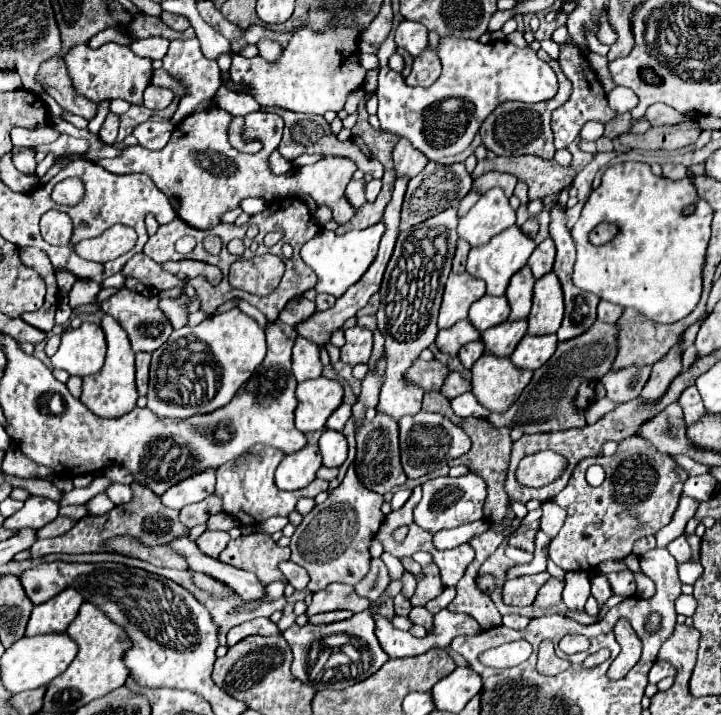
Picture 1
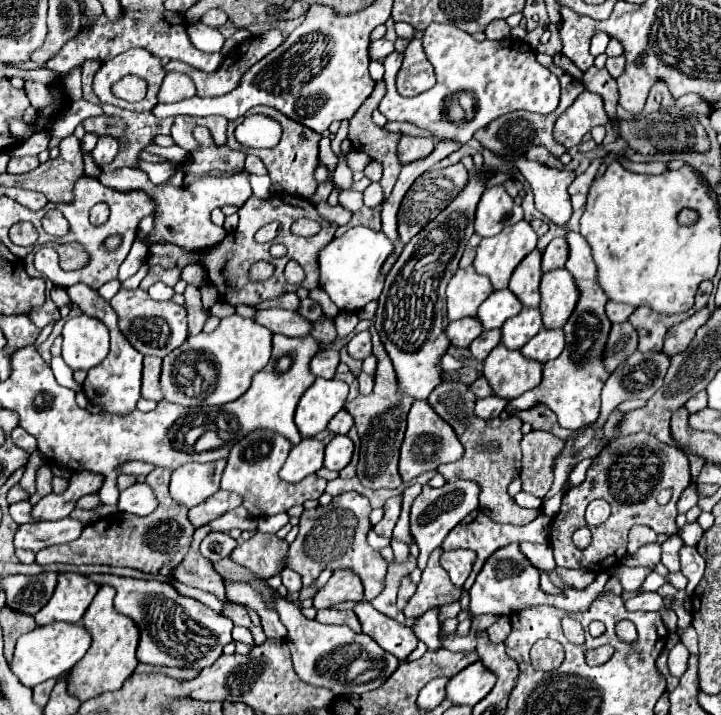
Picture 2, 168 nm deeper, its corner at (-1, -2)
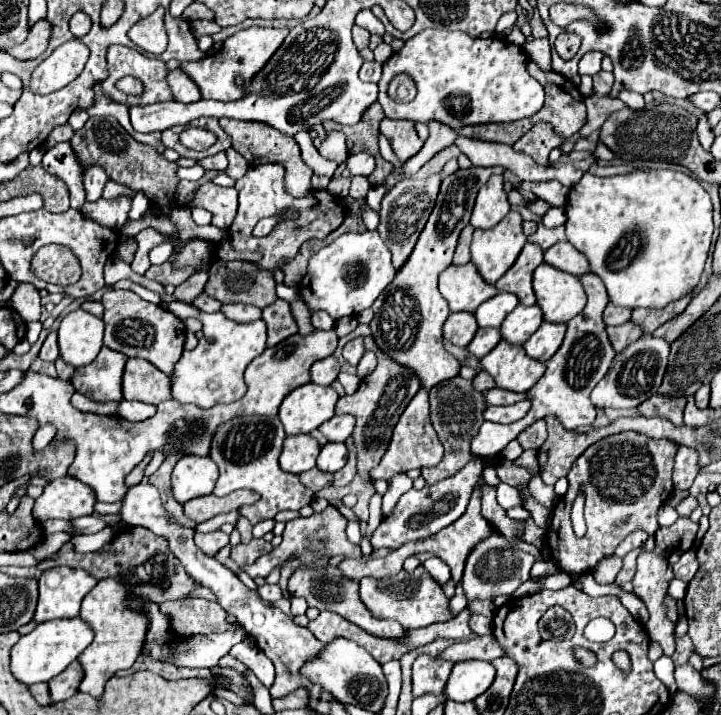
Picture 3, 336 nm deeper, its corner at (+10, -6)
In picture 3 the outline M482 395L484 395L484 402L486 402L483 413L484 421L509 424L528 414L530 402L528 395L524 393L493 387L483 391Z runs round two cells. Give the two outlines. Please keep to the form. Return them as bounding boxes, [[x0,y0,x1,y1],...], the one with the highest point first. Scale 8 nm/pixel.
[[482,387,528,405],[483,401,530,424]]

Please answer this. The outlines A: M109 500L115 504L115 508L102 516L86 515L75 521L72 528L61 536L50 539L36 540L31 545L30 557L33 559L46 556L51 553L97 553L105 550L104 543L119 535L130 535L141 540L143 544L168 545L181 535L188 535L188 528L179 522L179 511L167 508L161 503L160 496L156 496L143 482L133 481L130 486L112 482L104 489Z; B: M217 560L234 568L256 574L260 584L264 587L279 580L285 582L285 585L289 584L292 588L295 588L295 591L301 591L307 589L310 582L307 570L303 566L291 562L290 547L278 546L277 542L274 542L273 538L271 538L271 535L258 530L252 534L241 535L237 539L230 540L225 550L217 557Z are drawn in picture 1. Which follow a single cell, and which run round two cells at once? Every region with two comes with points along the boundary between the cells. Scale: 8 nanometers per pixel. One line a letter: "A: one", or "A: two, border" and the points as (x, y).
A: two, border (130, 486), (130, 500), (115, 505)
B: two, border (289, 559), (283, 560), (277, 566), (288, 583)

